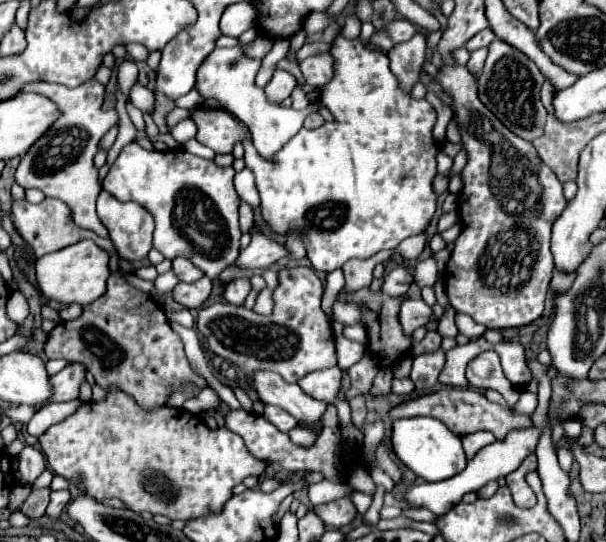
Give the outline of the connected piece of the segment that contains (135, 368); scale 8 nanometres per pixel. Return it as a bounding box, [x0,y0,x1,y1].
[45,275,205,411]

